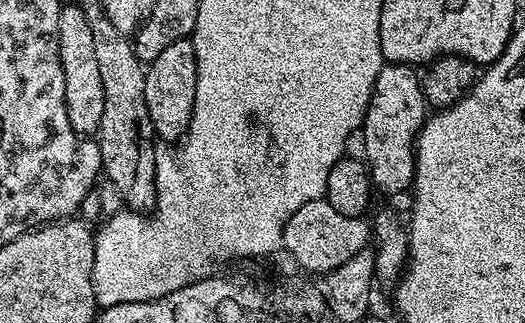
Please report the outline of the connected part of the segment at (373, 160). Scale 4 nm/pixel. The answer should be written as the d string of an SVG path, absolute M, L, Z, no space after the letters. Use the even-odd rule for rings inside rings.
M385 64L375 79L373 94L365 112L365 154L363 160L373 180L374 190L381 193L401 193L410 188L415 175L417 136L427 120L427 104L422 78L415 75L414 66Z

